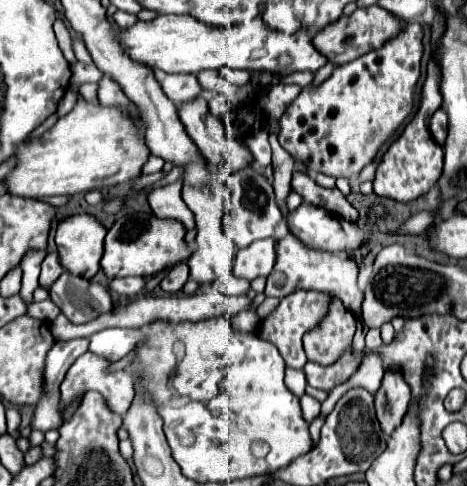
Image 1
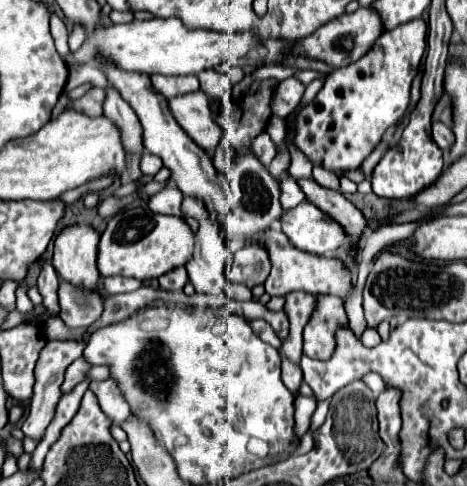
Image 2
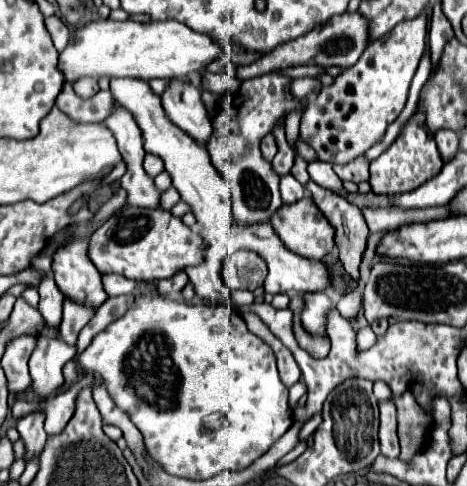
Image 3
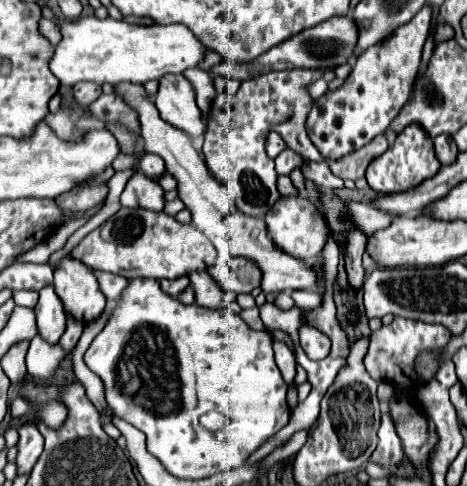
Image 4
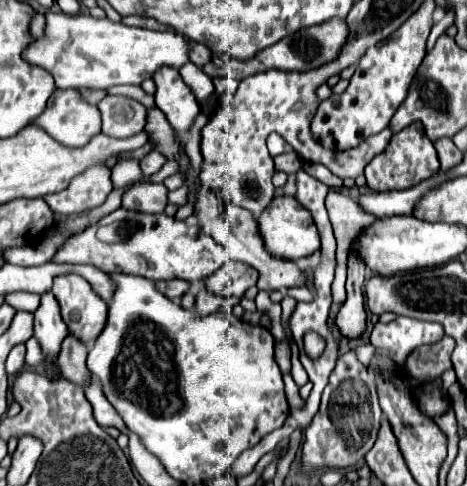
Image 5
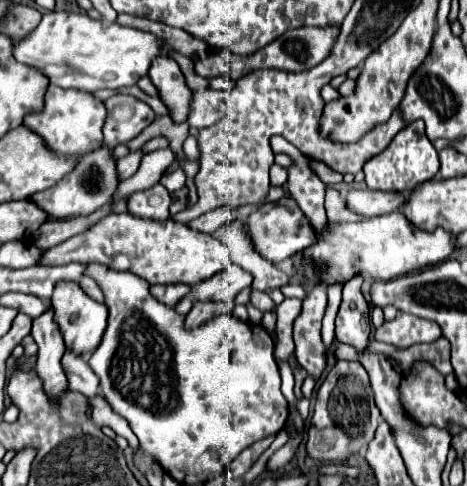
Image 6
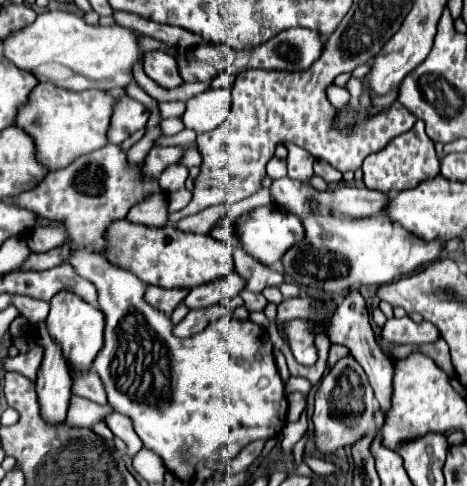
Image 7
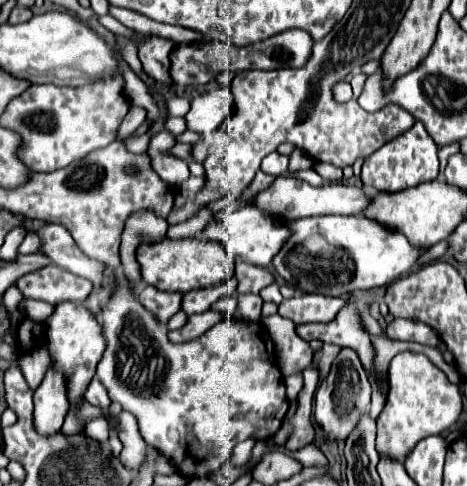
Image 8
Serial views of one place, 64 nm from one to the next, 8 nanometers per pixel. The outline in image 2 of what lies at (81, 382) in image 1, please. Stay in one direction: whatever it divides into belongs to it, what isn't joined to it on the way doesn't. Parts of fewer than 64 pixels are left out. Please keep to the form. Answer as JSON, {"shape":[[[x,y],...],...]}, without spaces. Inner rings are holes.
{"shape":[[[82,358],[74,360],[66,370],[66,380],[64,380],[64,390],[62,392],[70,392],[78,382],[82,382],[88,368],[90,368],[90,364],[86,360],[82,360]],[[104,380],[104,382],[90,382],[90,390],[98,396],[98,404],[102,412],[114,422],[122,424],[130,416],[130,406],[122,398],[118,386],[114,380]]]}

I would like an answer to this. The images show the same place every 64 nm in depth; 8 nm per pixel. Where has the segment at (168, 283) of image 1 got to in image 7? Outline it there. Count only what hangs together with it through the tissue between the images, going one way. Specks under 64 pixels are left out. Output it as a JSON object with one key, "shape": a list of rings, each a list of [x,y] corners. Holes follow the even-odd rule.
{"shape":[[[148,286],[144,292],[144,300],[148,300],[148,304],[152,304],[156,310],[164,312],[164,314],[172,314],[174,308],[186,298],[188,290],[186,288],[172,288],[172,290],[164,290],[158,286]]]}

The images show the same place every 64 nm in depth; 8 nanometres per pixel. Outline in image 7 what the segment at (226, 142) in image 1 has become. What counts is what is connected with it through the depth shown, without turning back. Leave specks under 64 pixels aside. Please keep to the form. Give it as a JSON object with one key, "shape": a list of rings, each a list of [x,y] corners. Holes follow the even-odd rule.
{"shape":[[[162,50],[144,52],[144,60],[146,60],[144,62],[146,76],[150,76],[162,88],[176,88],[182,84],[176,60],[170,54],[166,54]]]}

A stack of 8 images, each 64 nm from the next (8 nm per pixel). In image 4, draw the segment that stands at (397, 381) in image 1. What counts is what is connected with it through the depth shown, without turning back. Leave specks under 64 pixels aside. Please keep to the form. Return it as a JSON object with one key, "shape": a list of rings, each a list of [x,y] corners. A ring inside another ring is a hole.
{"shape":[[[388,412],[382,416],[382,426],[378,430],[378,438],[376,452],[372,452],[372,462],[380,464],[386,470],[396,468],[400,464],[400,460],[404,460],[404,452],[402,452],[402,442],[394,430],[394,422]]]}

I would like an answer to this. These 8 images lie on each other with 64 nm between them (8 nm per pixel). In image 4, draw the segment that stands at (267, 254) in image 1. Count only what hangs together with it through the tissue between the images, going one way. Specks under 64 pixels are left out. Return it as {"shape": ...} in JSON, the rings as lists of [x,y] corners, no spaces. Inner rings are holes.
{"shape":[[[230,258],[228,262],[210,268],[210,274],[224,292],[234,294],[252,292],[252,288],[258,288],[262,280],[260,268],[246,258]]]}

